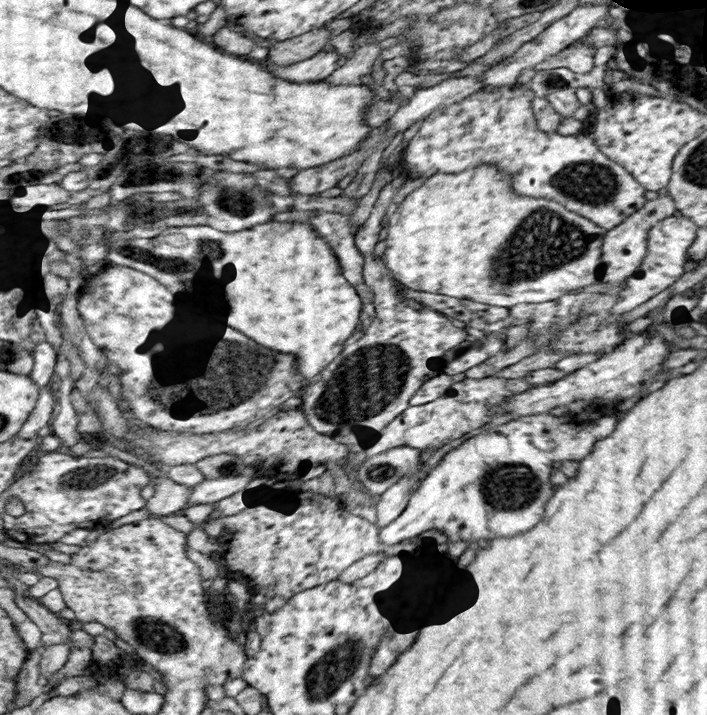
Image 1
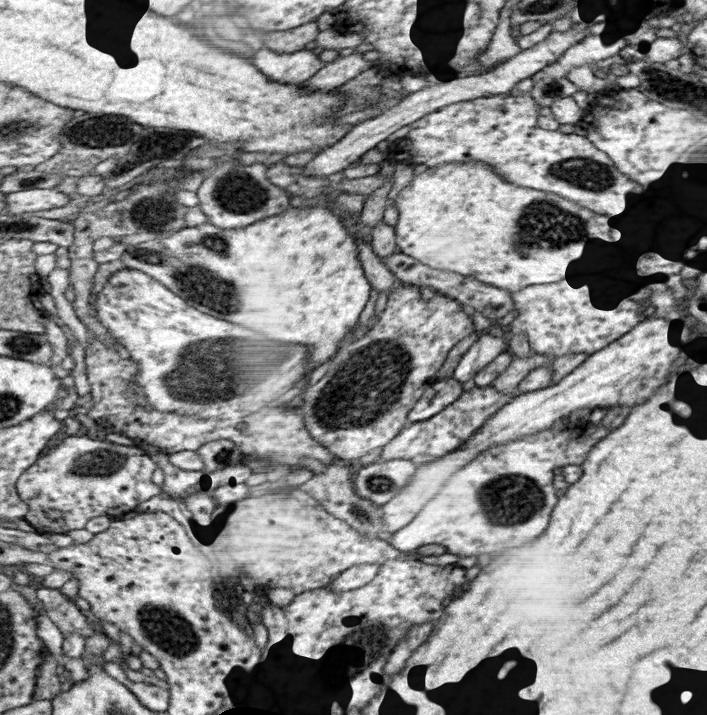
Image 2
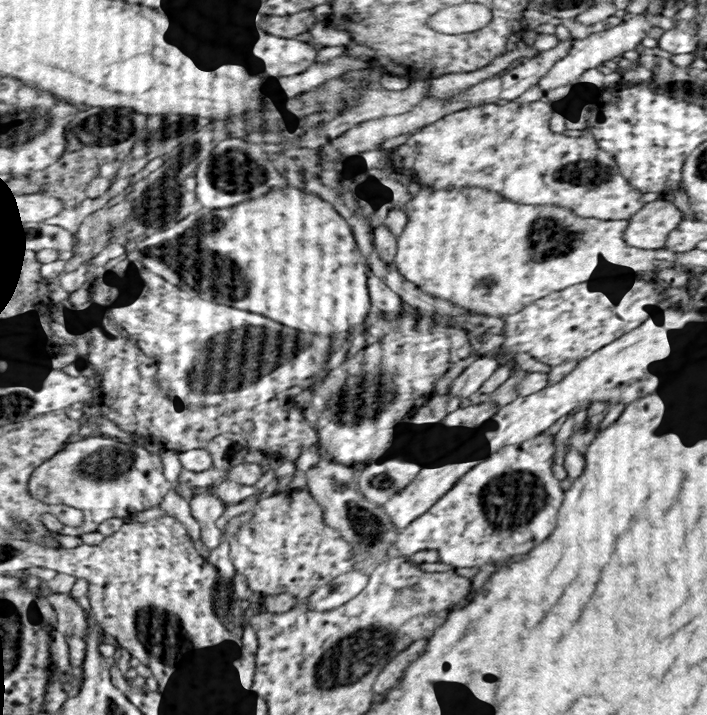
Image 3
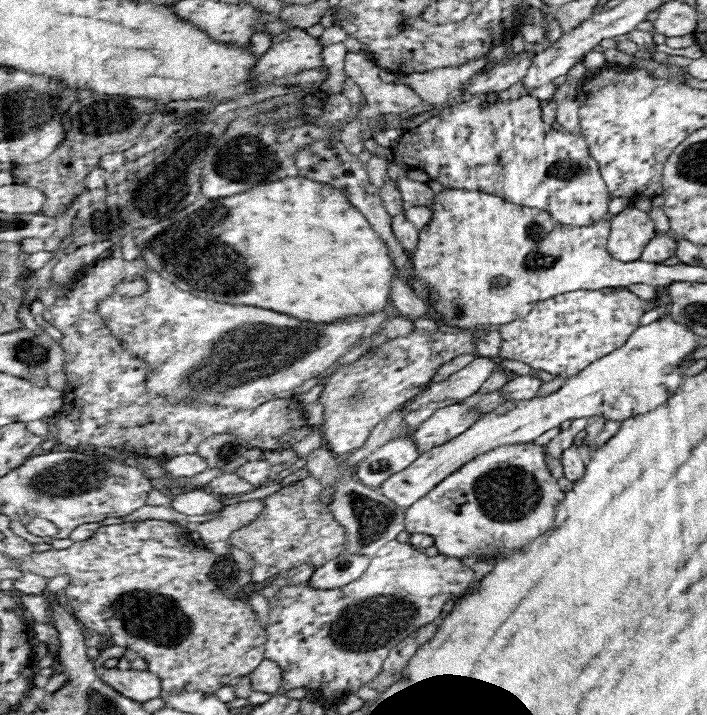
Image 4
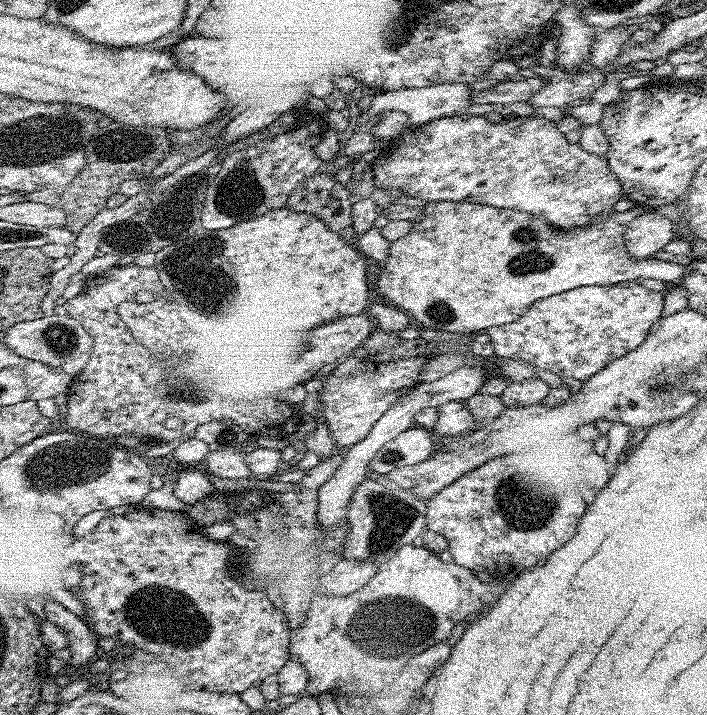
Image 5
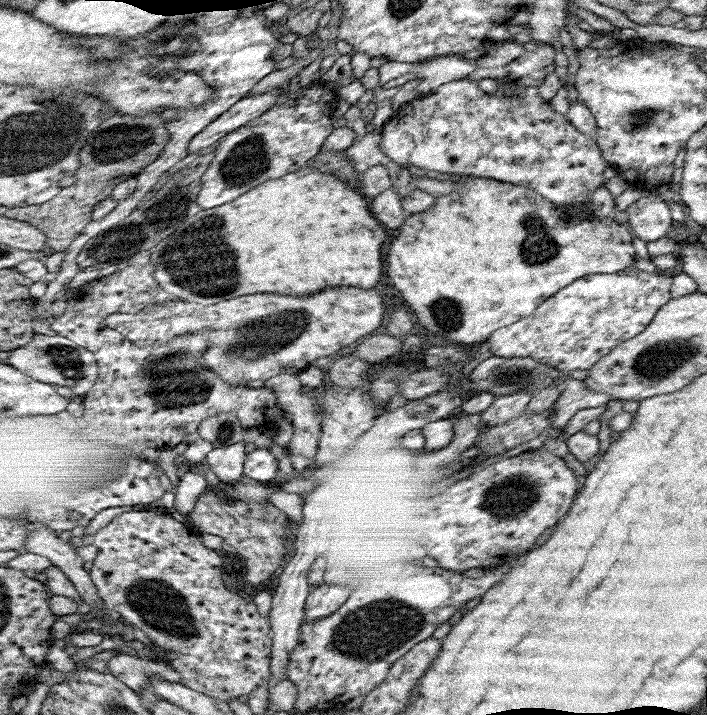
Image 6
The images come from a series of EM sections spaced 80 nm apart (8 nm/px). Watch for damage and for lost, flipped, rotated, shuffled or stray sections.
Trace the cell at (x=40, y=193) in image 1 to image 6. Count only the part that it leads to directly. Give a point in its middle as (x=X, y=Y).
(x=20, y=235)

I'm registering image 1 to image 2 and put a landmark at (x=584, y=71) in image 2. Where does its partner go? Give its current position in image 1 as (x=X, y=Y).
(x=589, y=62)

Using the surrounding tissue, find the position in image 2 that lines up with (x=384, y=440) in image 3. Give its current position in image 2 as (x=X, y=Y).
(x=379, y=437)

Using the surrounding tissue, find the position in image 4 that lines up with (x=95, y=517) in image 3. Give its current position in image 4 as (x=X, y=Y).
(x=61, y=524)

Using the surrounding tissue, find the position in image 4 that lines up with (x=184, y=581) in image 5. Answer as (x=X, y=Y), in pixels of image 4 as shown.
(x=173, y=581)

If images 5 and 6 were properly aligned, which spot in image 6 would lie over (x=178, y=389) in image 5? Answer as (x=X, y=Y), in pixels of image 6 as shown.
(x=179, y=389)

